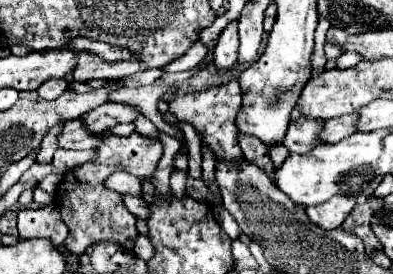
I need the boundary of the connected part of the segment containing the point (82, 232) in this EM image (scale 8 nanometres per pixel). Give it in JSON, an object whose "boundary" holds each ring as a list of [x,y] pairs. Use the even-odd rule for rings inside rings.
{"boundary":[[[96,133],[98,139],[104,141],[102,147],[96,149],[96,157],[80,167],[74,167],[62,177],[62,183],[56,191],[56,207],[62,215],[62,221],[68,225],[70,233],[66,237],[66,249],[74,255],[82,255],[86,247],[98,241],[114,241],[124,249],[132,251],[138,231],[136,231],[136,217],[126,209],[122,195],[116,191],[106,189],[104,183],[112,175],[112,171],[128,171],[136,177],[148,177],[156,171],[158,161],[162,157],[160,141],[142,137],[140,133],[132,133],[128,137],[116,137],[106,133]]]}

